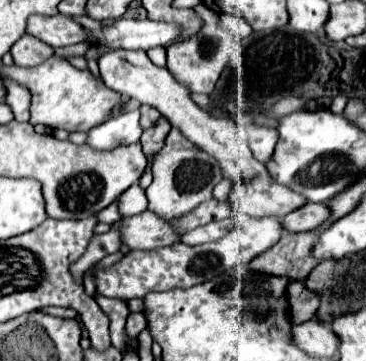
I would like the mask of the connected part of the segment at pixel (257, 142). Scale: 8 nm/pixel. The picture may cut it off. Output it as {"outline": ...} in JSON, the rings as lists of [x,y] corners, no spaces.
{"outline":[[[249,125],[249,135],[247,135],[247,143],[253,151],[253,155],[265,163],[277,143],[277,129],[271,127],[263,127],[263,125]]]}

